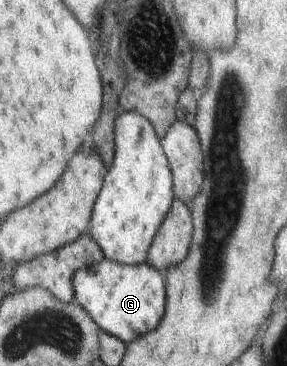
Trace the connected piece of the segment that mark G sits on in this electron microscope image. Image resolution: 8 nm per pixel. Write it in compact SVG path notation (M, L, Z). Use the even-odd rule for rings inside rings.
M104 259L92 268L73 274L75 301L92 317L100 331L129 345L153 331L165 313L167 292L162 274L150 265L121 265Z

